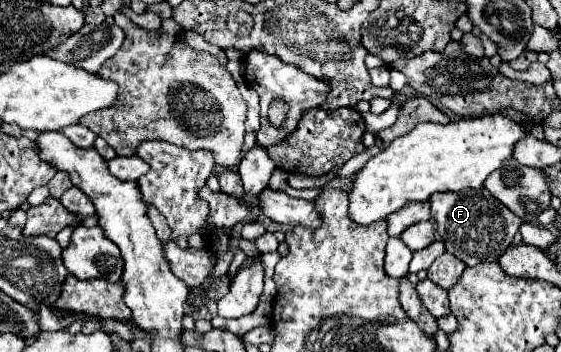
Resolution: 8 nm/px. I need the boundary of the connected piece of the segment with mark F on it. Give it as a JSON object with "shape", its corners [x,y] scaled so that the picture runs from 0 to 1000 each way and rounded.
{"shape":[[[829,537],[825,548],[772,548],[768,554],[768,616],[779,634],[779,656],[793,707],[818,730],[832,759],[857,741],[882,741],[911,696],[929,634],[893,571],[882,571],[868,537]]]}

